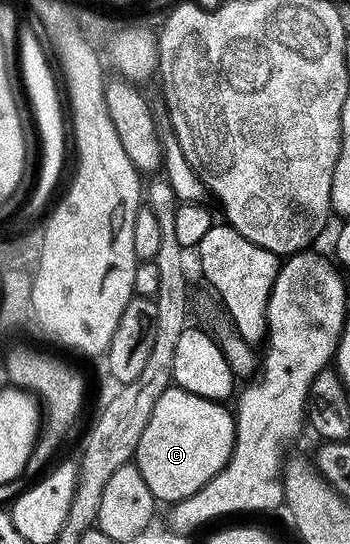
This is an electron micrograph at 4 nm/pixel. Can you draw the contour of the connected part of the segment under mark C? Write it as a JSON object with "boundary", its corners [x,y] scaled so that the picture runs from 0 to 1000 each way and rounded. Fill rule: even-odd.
{"boundary":[[[486,711],[477,719],[466,719],[466,726],[454,726],[454,741],[443,741],[443,756],[431,756],[431,770],[420,778],[420,792],[409,792],[409,807],[397,807],[397,822],[391,824],[391,838],[386,842],[391,864],[409,873],[409,881],[420,881],[420,895],[431,895],[440,915],[460,917],[460,912],[466,912],[469,906],[483,914],[494,914],[491,917],[537,914],[543,906],[569,903],[594,888],[594,884],[600,884],[603,875],[597,869],[606,869],[611,875],[617,873],[617,869],[609,868],[609,862],[629,866],[620,855],[631,857],[631,860],[640,858],[631,851],[631,833],[651,833],[651,836],[660,838],[671,816],[671,767],[657,754],[651,759],[643,750],[646,746],[640,743],[617,737],[594,737],[569,726],[517,730],[517,715],[503,711]],[[574,767],[597,767],[597,774],[586,774],[586,781],[609,781],[609,811],[597,811],[597,789],[586,789],[586,811],[574,811]]]}

